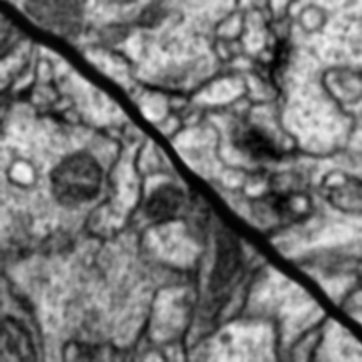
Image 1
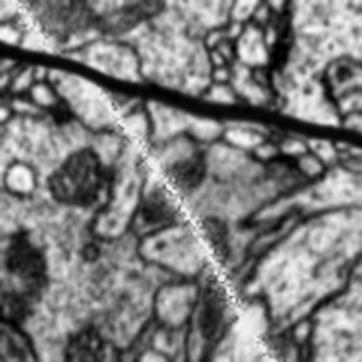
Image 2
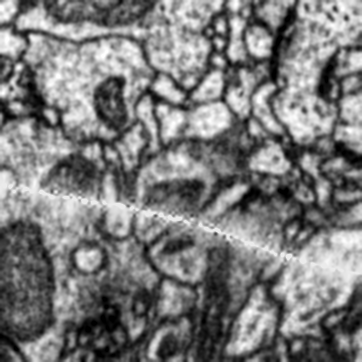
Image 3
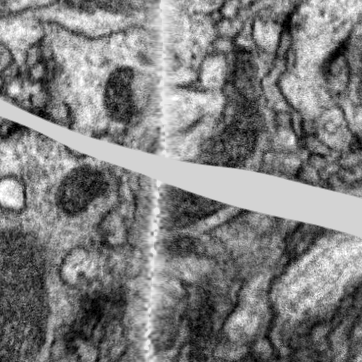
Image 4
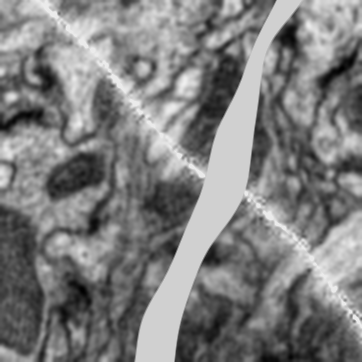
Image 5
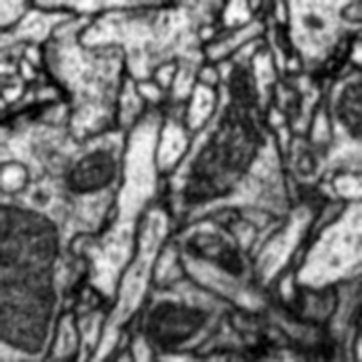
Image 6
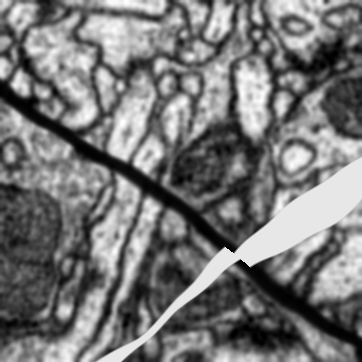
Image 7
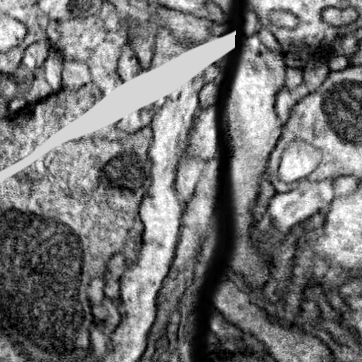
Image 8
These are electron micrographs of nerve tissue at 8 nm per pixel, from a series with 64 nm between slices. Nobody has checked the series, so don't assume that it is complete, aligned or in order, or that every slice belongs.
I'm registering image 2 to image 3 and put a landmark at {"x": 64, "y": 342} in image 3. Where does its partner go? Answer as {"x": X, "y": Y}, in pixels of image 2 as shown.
{"x": 65, "y": 337}

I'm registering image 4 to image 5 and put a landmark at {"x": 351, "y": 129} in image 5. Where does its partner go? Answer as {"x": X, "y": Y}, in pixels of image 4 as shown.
{"x": 356, "y": 113}

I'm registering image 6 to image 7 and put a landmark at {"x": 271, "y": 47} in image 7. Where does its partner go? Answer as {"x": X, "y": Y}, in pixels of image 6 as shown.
{"x": 286, "y": 42}

